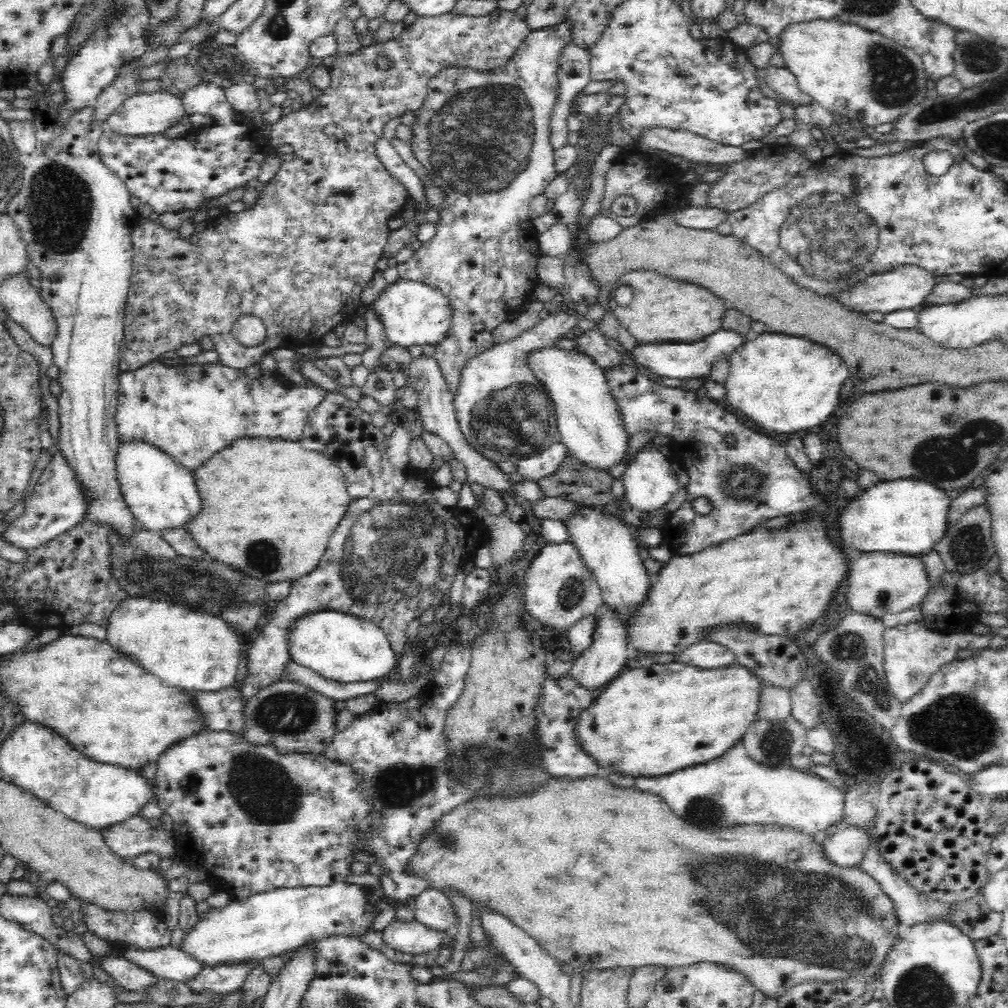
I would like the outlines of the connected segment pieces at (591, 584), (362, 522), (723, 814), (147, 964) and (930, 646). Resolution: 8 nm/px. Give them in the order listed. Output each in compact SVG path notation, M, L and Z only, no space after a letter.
M570 541L562 544L546 543L545 546L537 550L536 554L530 559L530 565L524 574L524 582L525 586L521 591L523 608L530 616L546 626L567 630L577 620L586 617L587 614L594 615L597 607L602 604L601 590L598 581L594 578L592 569L586 565L578 547Z
M386 440L367 448L367 466L373 478L373 489L367 497L356 499L357 507L363 510L350 510L350 514L354 512L358 520L352 522L347 541L344 542L344 536L340 536L338 530L332 534L328 544L328 554L320 559L314 572L290 582L288 596L276 604L270 620L266 622L263 630L258 632L251 648L247 650L248 674L244 684L239 687L247 700L276 682L287 681L288 662L293 661L291 650L288 649L291 630L300 618L310 616L314 612L332 610L366 618L384 630L392 649L401 656L407 646L406 626L412 620L420 618L424 612L438 610L442 606L442 600L450 590L450 584L454 582L458 568L464 567L472 560L474 552L485 541L486 526L473 511L464 512L456 506L442 506L435 496L439 487L432 478L425 477L426 470L411 465L408 468L395 466L390 461Z
M739 741L728 750L722 758L712 759L710 762L694 765L688 768L675 770L670 774L658 776L634 777L634 788L641 791L650 791L662 796L668 806L684 820L698 824L698 816L702 816L702 826L732 826L732 824L784 824L796 827L806 833L826 830L832 824L841 824L844 819L845 793L817 775L810 775L808 771L793 767L775 768L766 767L754 762L745 751L743 741Z
M170 945L147 952L120 947L117 949L119 957L124 957L136 965L150 970L152 975L174 982L190 982L205 967L202 961L194 959L194 955L187 954L175 947L172 948Z
M909 622L899 624L896 627L886 629L884 632L884 664L885 674L892 695L904 704L916 697L924 686L928 685L930 678L940 671L948 662L956 659L956 654L960 650L986 649L990 645L993 631L991 634L978 635L970 632L964 633L939 633L928 630L919 622Z

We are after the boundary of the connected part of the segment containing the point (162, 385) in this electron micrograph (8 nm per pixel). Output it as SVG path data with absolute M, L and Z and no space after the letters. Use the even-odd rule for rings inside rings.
M161 357L138 370L120 374L115 425L121 444L145 442L165 452L180 466L194 472L214 454L228 448L240 438L266 437L299 441L308 414L326 398L326 394L328 390L313 381L310 381L308 386L297 386L279 373L268 380L262 376L251 380L244 369L230 368L219 362L180 366Z

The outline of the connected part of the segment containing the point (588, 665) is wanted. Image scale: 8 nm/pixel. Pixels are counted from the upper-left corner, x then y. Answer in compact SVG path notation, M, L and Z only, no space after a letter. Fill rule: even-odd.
M609 609L596 620L596 630L592 634L592 644L580 655L574 658L568 677L576 685L588 692L595 692L604 686L608 687L624 670L628 658L627 645L628 630L624 623Z

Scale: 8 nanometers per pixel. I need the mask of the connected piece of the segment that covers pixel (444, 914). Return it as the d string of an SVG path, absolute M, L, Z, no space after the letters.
M434 887L424 890L414 897L415 920L439 931L454 931L460 919L444 892Z

